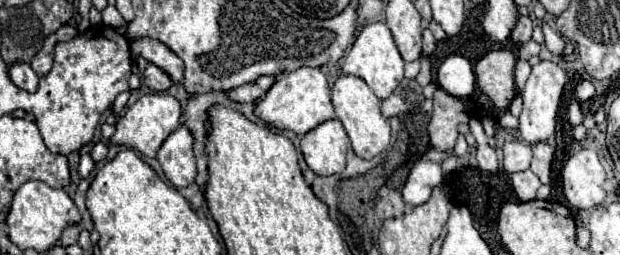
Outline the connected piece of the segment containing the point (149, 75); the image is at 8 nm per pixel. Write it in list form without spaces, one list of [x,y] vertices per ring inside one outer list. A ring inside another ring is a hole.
[[[149,64],[149,66],[145,68],[145,72],[143,72],[143,82],[145,82],[153,92],[165,92],[165,90],[169,90],[169,88],[173,86],[169,74],[165,74],[165,72],[163,72],[159,66],[155,66],[155,64]]]

